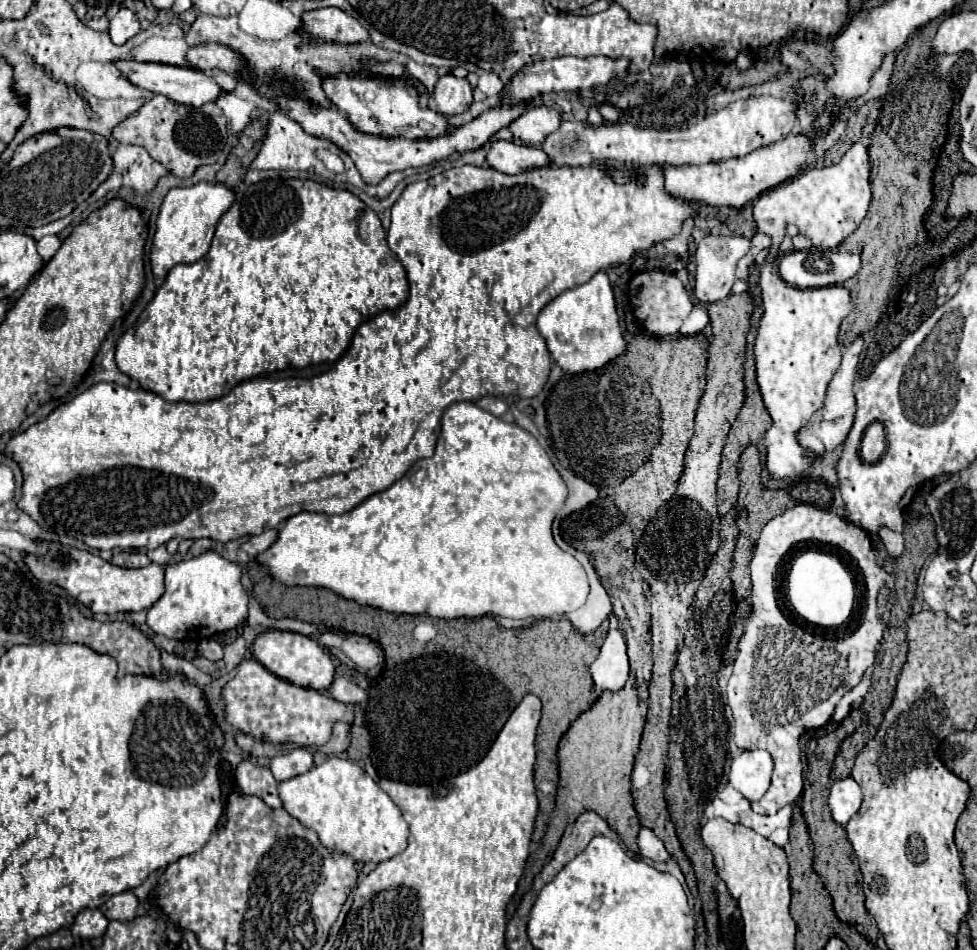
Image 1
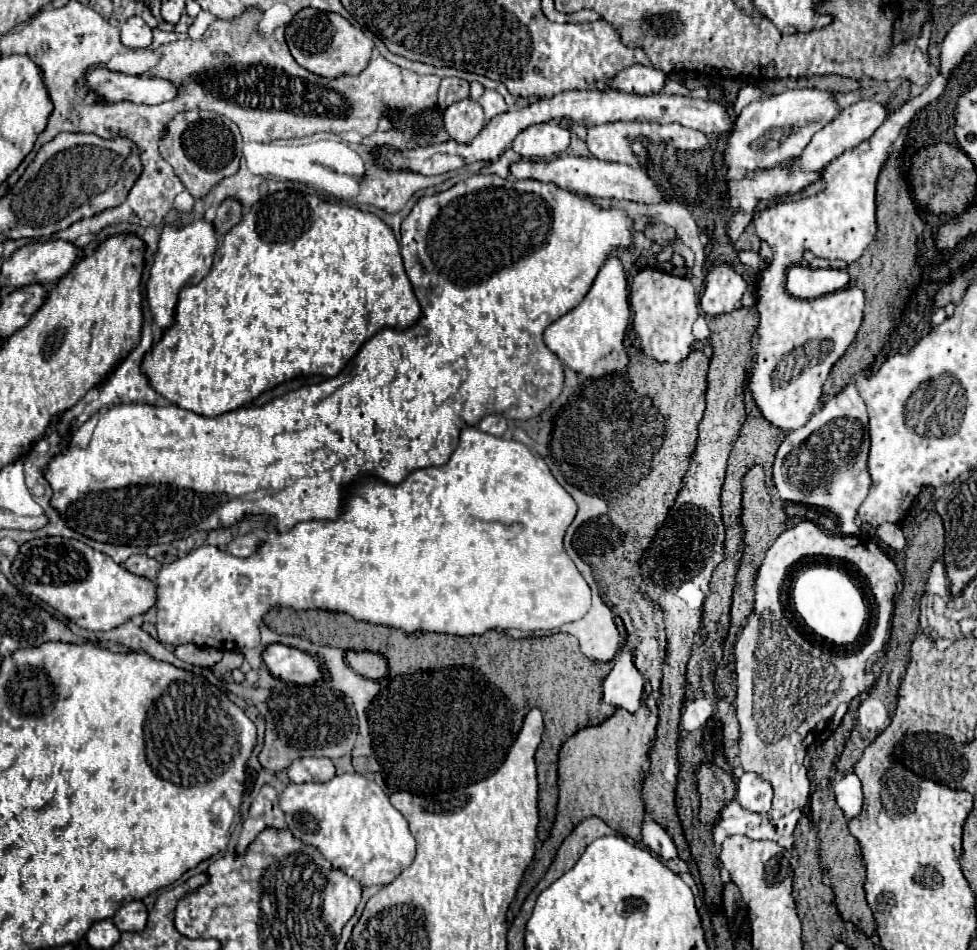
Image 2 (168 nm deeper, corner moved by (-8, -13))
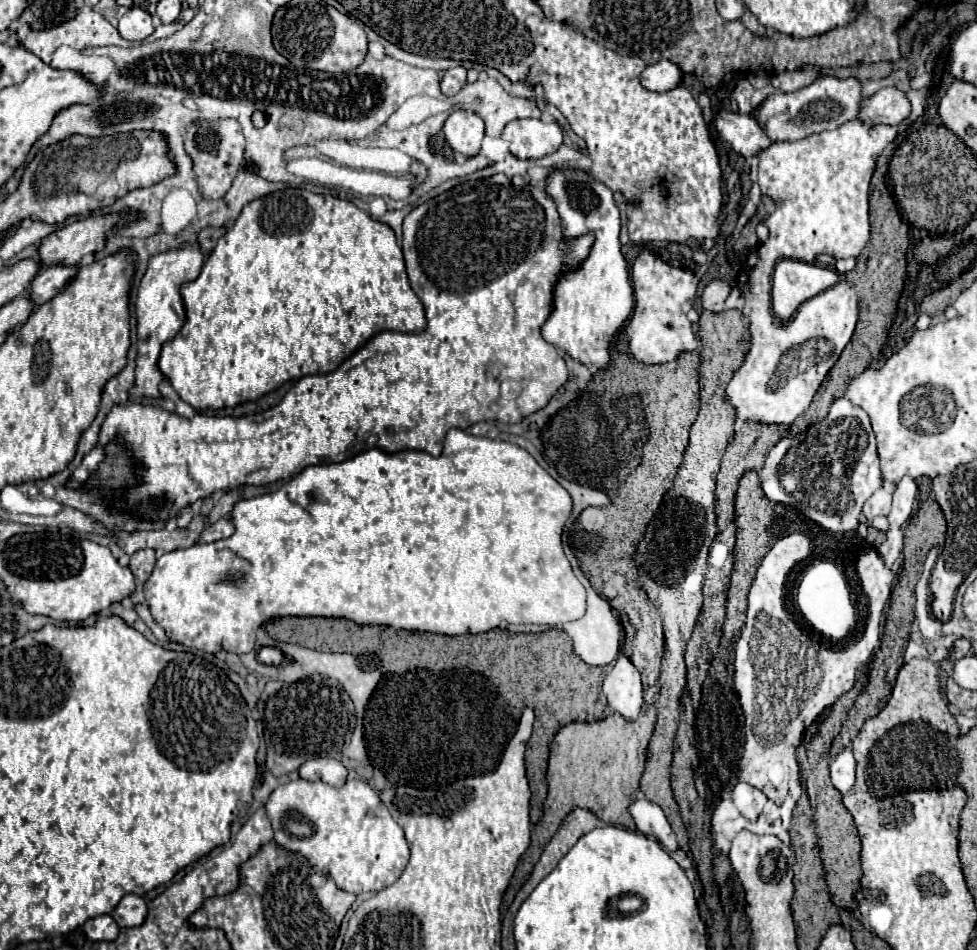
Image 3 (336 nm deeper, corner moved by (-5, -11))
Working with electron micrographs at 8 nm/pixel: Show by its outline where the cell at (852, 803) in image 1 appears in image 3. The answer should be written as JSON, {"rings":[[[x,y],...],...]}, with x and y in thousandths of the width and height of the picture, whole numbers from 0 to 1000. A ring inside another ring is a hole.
{"rings":[[[866,787],[864,792],[858,794],[856,800],[852,800],[850,819],[852,819],[854,829],[858,829],[858,834],[862,838],[866,834],[870,834],[870,829],[874,827],[874,821],[876,821],[876,802],[872,796],[872,787]]]}

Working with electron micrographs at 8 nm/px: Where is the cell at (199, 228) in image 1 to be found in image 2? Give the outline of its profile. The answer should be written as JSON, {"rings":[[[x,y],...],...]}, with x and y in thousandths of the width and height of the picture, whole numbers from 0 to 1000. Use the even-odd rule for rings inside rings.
{"rings":[[[202,232],[187,240],[177,240],[177,238],[167,240],[163,263],[159,267],[159,276],[155,280],[153,295],[150,295],[150,320],[157,331],[159,343],[163,343],[165,347],[171,347],[177,343],[183,305],[187,301],[206,297],[206,293],[214,288],[220,263],[222,263],[222,246],[220,246],[218,236],[210,232]]]}

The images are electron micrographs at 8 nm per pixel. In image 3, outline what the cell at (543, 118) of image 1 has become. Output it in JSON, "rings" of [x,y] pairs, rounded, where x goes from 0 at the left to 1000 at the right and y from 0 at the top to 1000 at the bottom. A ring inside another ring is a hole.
{"rings":[[[536,124],[536,126],[526,126],[516,135],[514,145],[522,152],[522,160],[530,164],[532,168],[549,168],[555,164],[561,164],[569,160],[575,154],[575,135],[569,128],[555,128],[551,124]]]}

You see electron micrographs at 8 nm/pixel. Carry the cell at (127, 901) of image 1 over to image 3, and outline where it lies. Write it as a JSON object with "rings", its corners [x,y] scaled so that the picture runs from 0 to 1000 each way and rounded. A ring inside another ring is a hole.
{"rings":[[[131,941],[123,947],[123,952],[117,956],[115,960],[119,973],[123,977],[135,977],[135,975],[141,975],[147,971],[149,966],[149,949],[139,943],[139,941]]]}

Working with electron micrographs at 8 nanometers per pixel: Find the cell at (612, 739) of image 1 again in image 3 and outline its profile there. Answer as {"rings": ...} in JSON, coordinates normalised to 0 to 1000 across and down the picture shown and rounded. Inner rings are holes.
{"rings":[[[659,741],[653,758],[649,760],[643,760],[639,754],[624,752],[622,756],[612,760],[585,760],[573,766],[573,771],[569,773],[563,785],[563,802],[559,817],[561,840],[557,846],[557,859],[549,867],[549,874],[545,878],[545,888],[534,899],[530,914],[524,922],[522,937],[518,939],[514,952],[516,958],[524,952],[530,933],[534,933],[540,926],[542,918],[547,916],[547,909],[551,907],[551,901],[555,899],[555,893],[563,886],[573,865],[588,851],[600,851],[620,867],[637,867],[645,876],[651,874],[643,848],[653,840],[655,817],[659,813],[661,789],[665,775],[669,771],[669,762],[671,762],[671,745]]]}

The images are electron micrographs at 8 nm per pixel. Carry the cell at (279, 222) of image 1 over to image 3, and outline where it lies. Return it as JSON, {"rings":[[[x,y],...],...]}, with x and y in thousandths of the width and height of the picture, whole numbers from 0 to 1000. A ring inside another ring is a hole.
{"rings":[[[293,198],[287,202],[278,202],[274,206],[268,206],[264,211],[258,211],[248,219],[248,225],[244,232],[233,240],[233,244],[223,253],[221,261],[213,269],[213,274],[207,280],[205,291],[199,297],[192,297],[186,301],[186,316],[190,324],[190,339],[184,345],[184,349],[166,362],[166,371],[162,377],[164,392],[172,398],[176,408],[182,413],[184,421],[194,425],[199,432],[223,432],[233,427],[244,427],[254,421],[262,421],[268,415],[285,408],[287,404],[295,400],[305,400],[309,396],[317,394],[336,394],[342,392],[356,375],[360,375],[371,362],[375,362],[383,352],[391,347],[403,347],[403,349],[432,349],[436,345],[434,324],[428,312],[422,307],[416,282],[414,282],[414,269],[411,261],[405,255],[403,242],[379,229],[373,221],[364,219],[356,211],[342,208],[338,204],[321,204],[311,198]]]}

